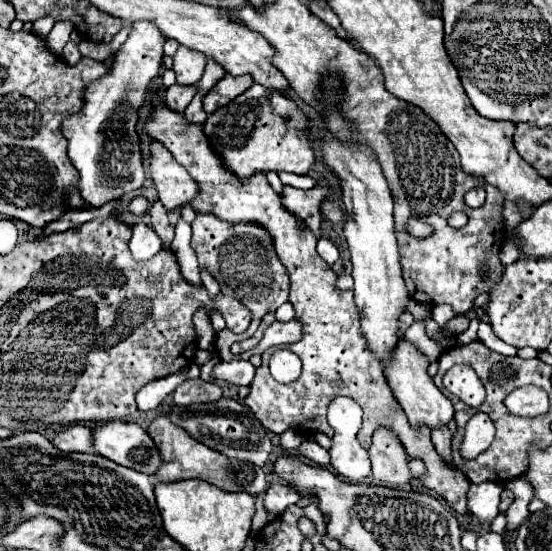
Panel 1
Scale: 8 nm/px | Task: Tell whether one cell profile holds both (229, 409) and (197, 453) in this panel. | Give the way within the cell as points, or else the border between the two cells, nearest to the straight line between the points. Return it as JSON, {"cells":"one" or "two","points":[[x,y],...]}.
{"cells":"two","points":[[171,422],[186,430],[189,436],[198,440],[201,444],[205,444],[205,446],[217,450],[217,452],[222,452],[229,458],[242,460]]}

